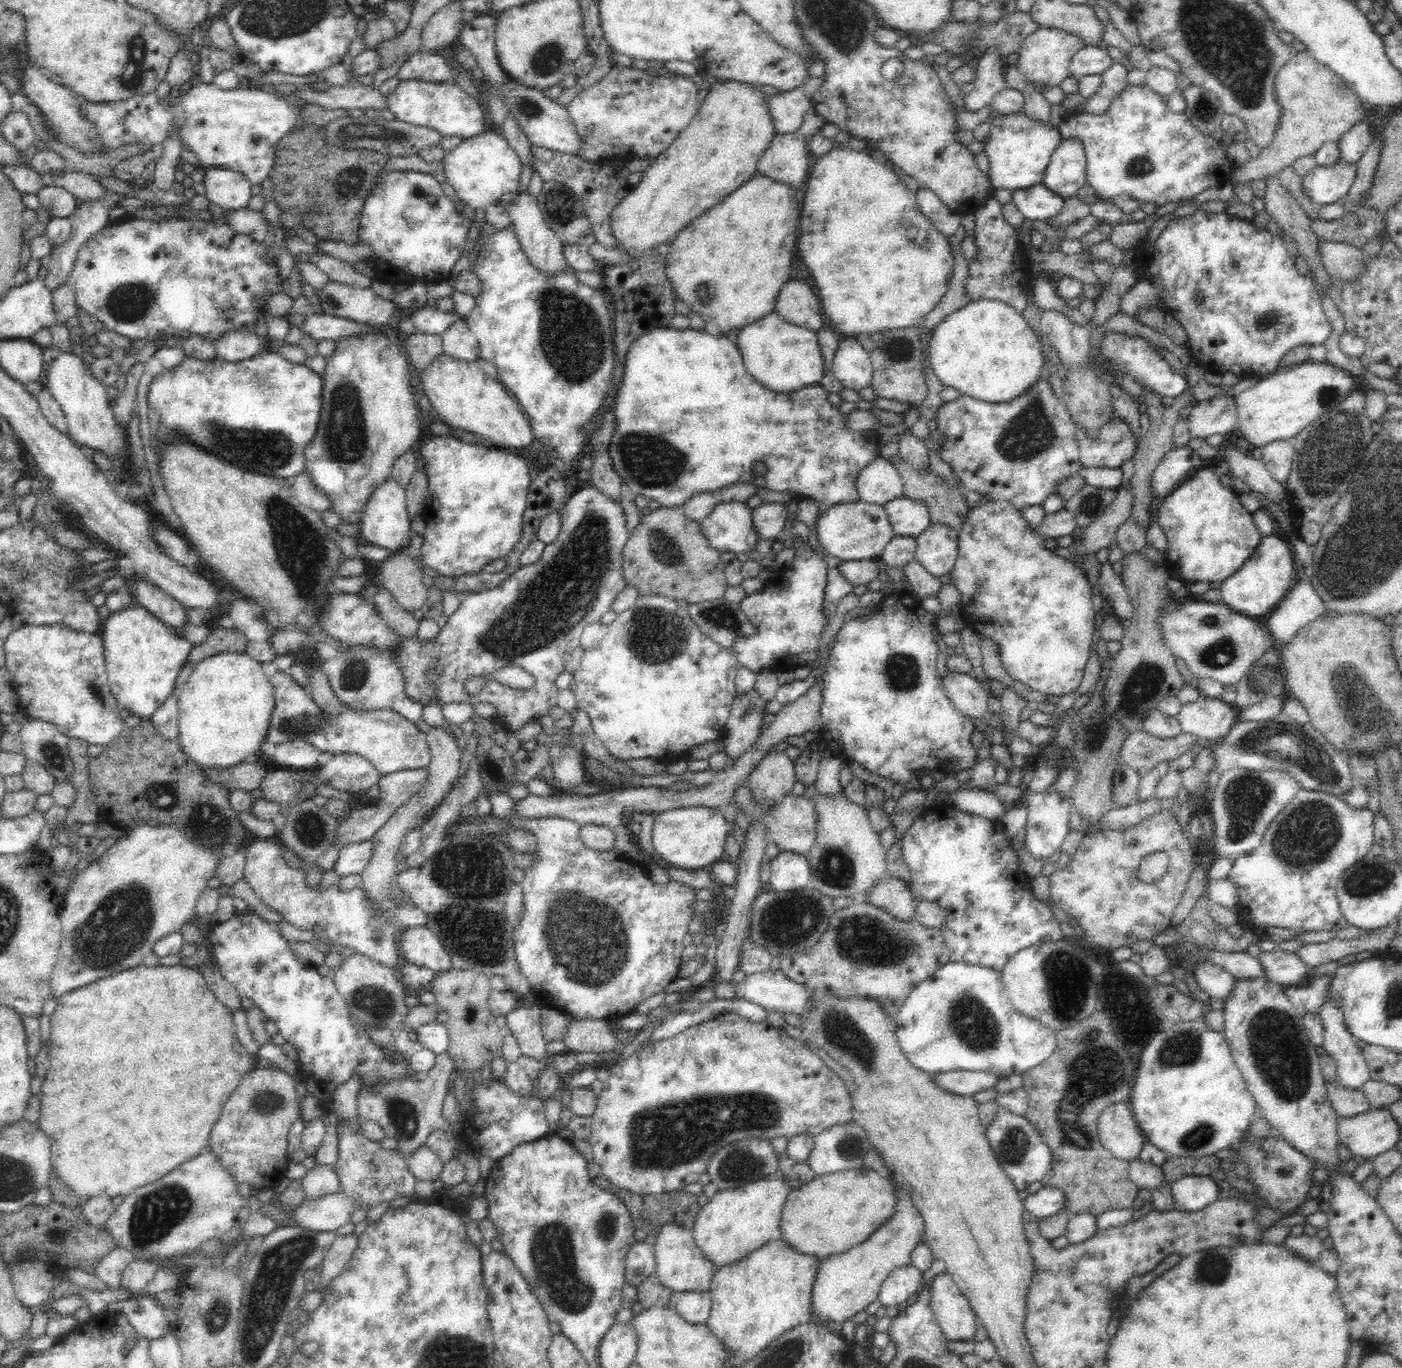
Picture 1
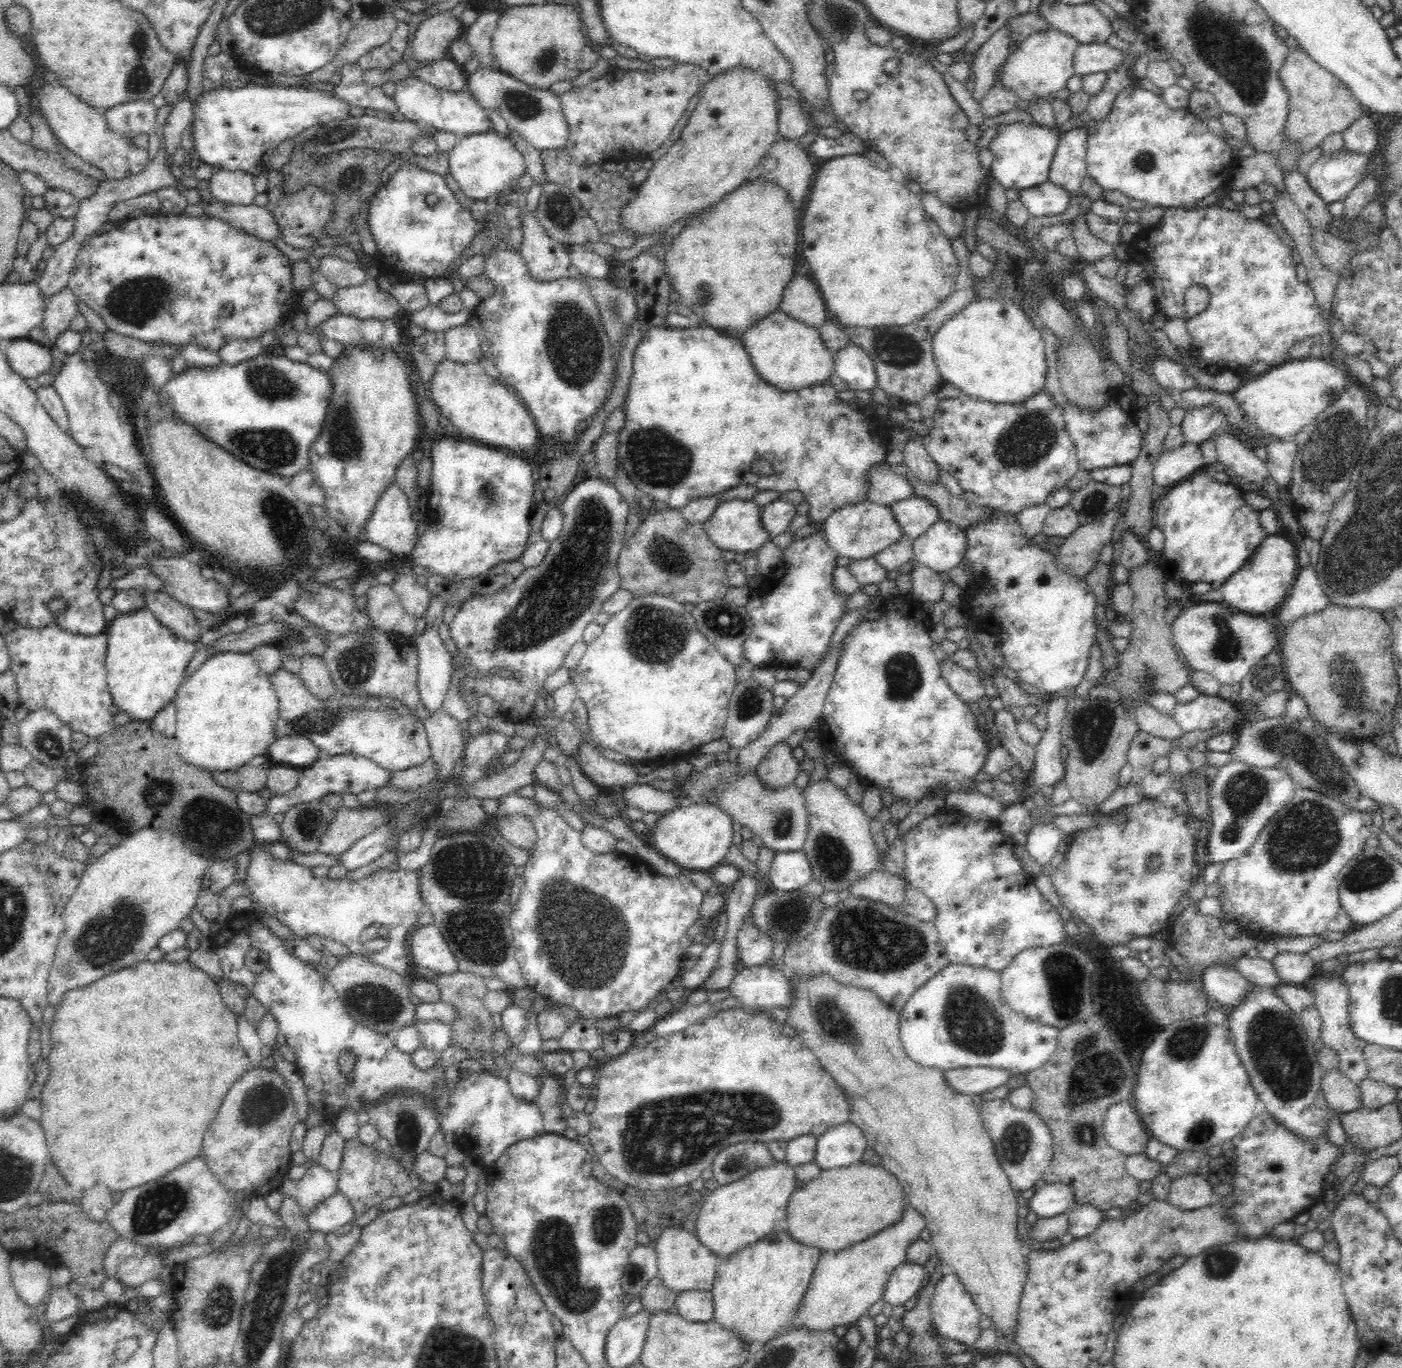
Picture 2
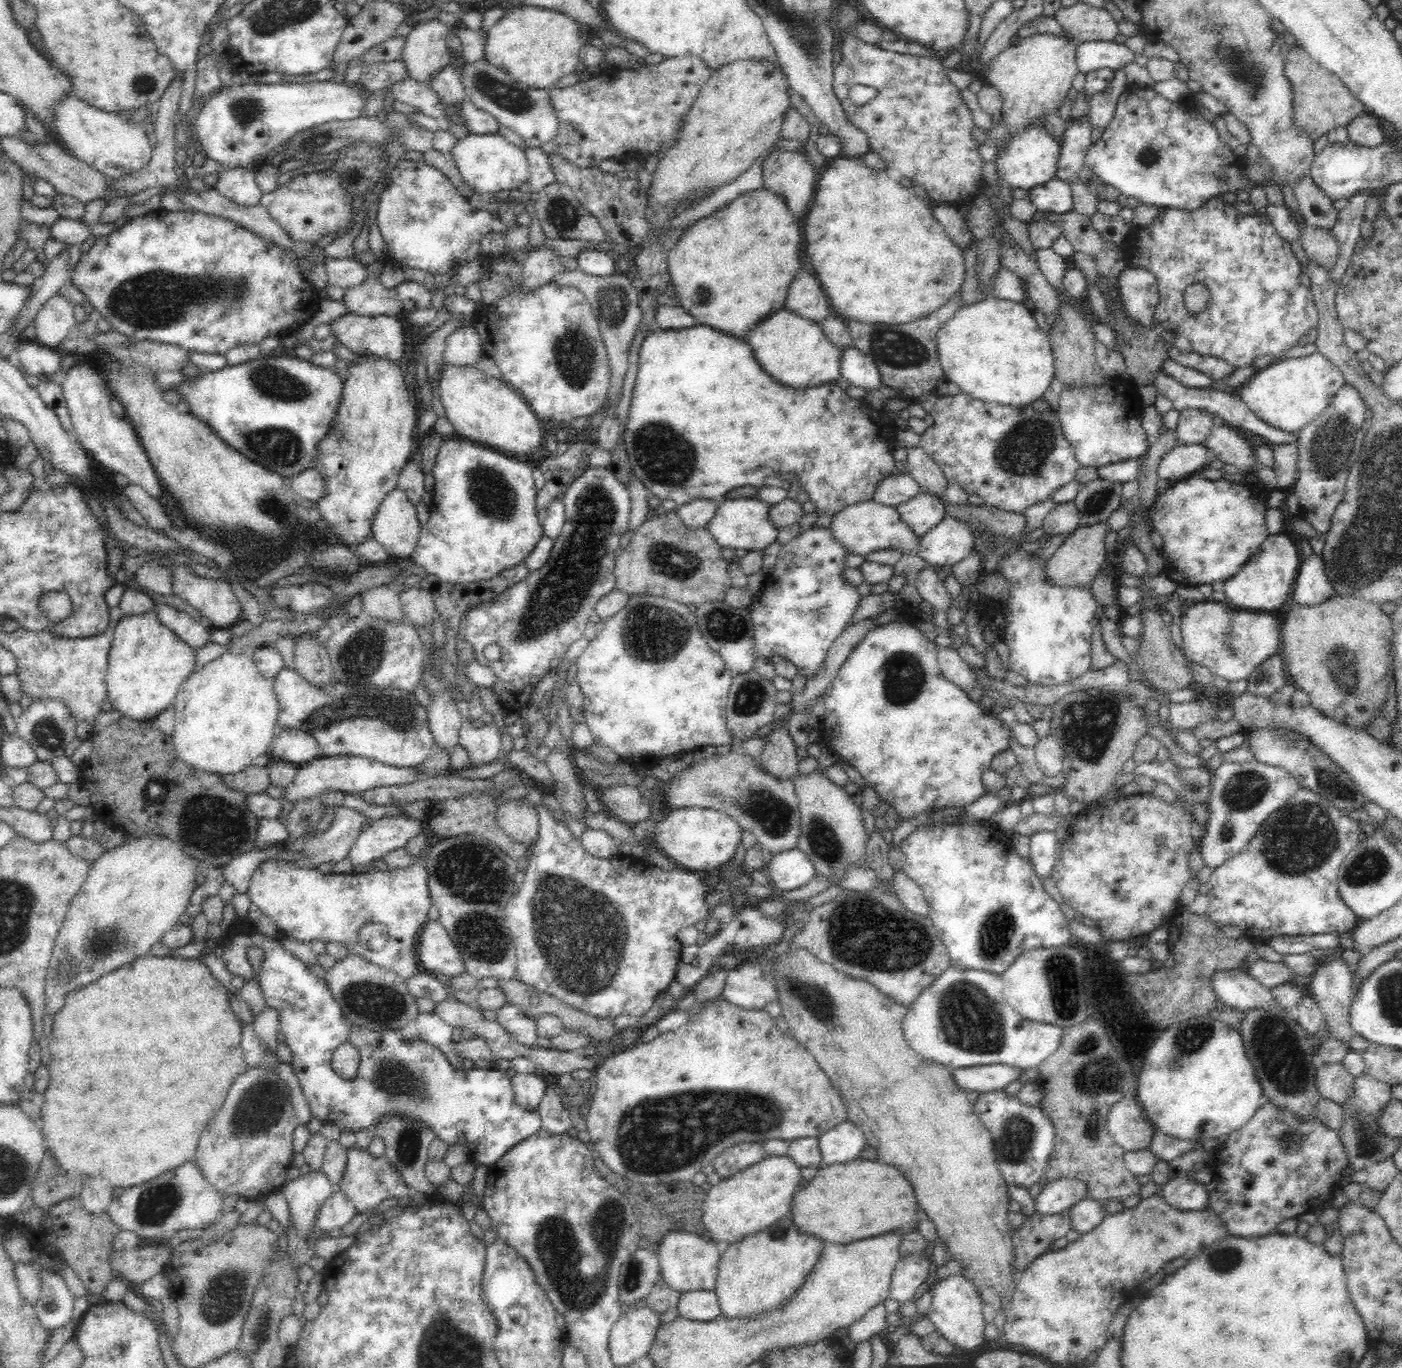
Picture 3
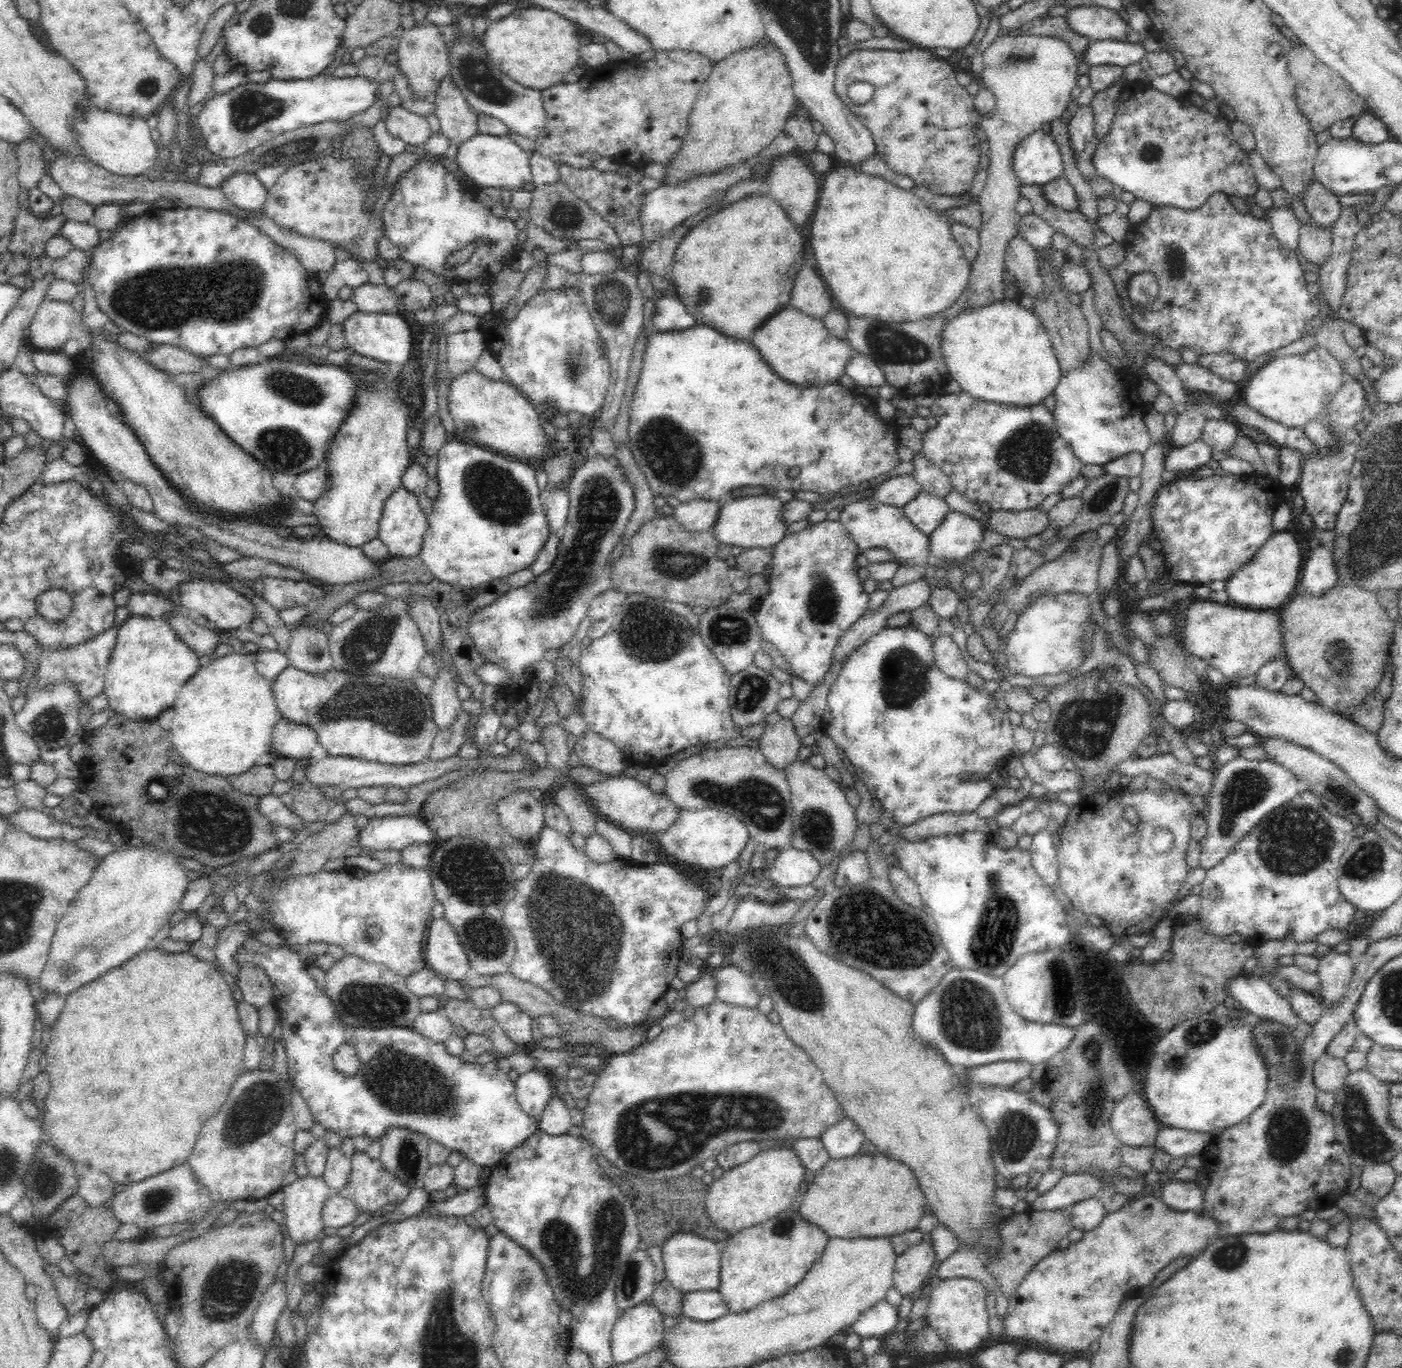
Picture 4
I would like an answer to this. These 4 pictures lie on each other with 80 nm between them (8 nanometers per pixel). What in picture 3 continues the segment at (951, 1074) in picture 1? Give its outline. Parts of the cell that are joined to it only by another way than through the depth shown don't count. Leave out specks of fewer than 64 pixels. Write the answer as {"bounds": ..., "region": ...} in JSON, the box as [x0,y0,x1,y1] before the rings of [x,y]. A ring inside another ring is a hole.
{"bounds":[952,1064,1022,1097],"region":[[[1004,1064],[977,1065],[976,1067],[956,1068],[952,1077],[960,1090],[972,1097],[979,1093],[1000,1090],[1018,1079],[1022,1070]]]}

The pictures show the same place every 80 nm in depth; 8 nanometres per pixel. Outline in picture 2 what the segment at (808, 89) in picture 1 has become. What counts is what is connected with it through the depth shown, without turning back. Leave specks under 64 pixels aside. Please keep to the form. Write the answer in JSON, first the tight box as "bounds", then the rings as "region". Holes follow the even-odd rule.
{"bounds":[776,98,808,140],"region":[[[779,98],[776,103],[778,107],[778,132],[784,138],[794,140],[806,134],[808,128],[808,118],[804,114],[804,107],[799,100],[792,98]]]}

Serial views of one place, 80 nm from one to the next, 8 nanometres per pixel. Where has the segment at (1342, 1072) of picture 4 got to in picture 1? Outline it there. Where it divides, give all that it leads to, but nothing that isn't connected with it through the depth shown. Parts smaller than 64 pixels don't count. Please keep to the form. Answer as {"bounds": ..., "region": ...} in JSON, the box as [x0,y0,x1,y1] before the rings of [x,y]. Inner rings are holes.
{"bounds":[1326,1080,1372,1118],"region":[[[1336,1080],[1326,1082],[1330,1102],[1336,1115],[1340,1118],[1349,1118],[1362,1115],[1372,1110],[1370,1101],[1362,1090],[1350,1090],[1336,1085]]]}

